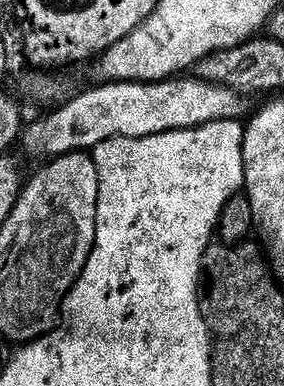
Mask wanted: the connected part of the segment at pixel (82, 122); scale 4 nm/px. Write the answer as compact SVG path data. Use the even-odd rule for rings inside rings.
M171 78L153 82L120 80L99 83L99 88L90 88L87 92L80 93L79 96L71 95L65 103L51 111L54 112L51 116L36 121L31 128L29 125L20 137L20 144L23 144L34 156L53 158L67 156L70 152L90 152L96 146L100 146L100 142L112 138L148 138L152 134L177 133L185 128L199 128L221 120L242 120L251 111L250 104L246 101L249 99L243 93L207 80L184 79L186 78Z

